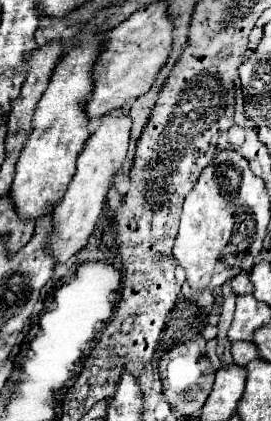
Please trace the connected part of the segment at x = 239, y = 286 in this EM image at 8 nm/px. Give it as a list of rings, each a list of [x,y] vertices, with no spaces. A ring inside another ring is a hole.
[[[249,269],[247,273],[239,273],[239,277],[235,277],[235,279],[233,279],[233,291],[235,291],[237,295],[247,295],[247,293],[253,293],[249,275],[251,275],[251,269]]]

